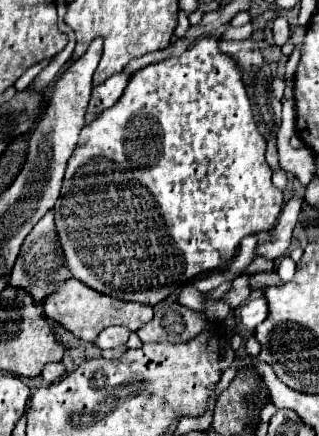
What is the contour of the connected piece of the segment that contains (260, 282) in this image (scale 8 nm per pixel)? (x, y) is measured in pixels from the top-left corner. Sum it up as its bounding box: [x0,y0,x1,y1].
[250,271,284,289]

